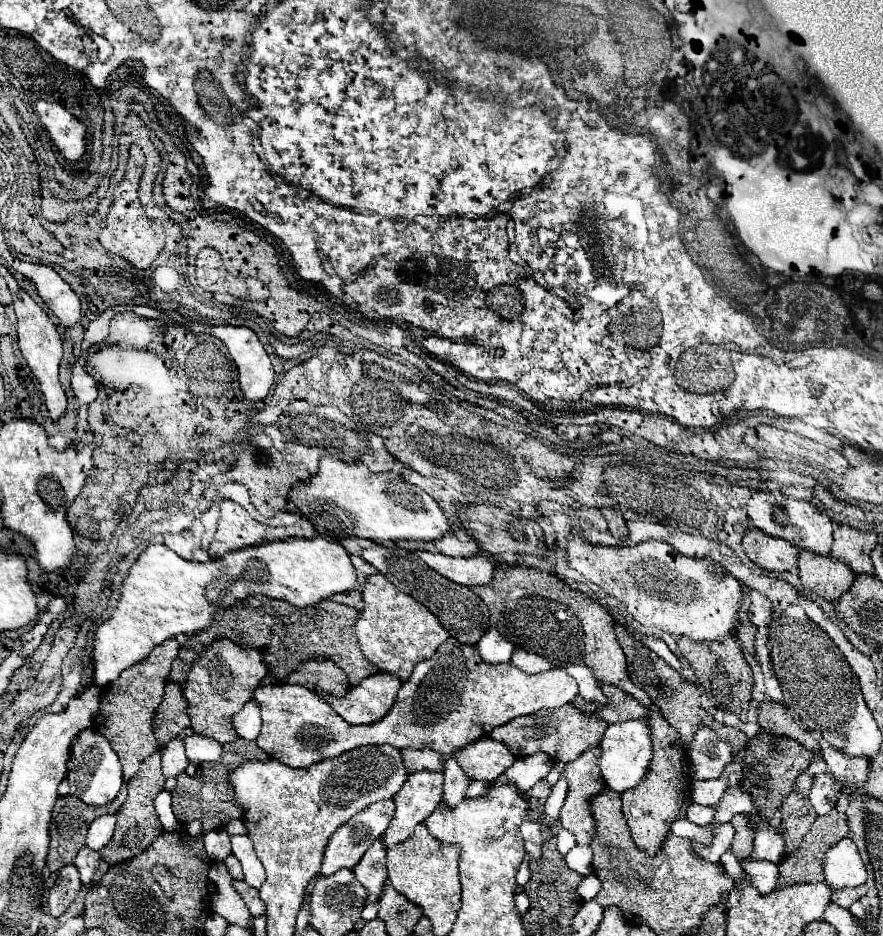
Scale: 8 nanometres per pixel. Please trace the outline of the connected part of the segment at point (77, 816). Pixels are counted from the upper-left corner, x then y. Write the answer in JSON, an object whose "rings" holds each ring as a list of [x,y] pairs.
{"rings":[[[126,787],[118,793],[118,797],[108,803],[108,805],[102,805],[102,807],[96,807],[96,805],[86,805],[82,803],[78,797],[74,795],[66,795],[66,797],[58,797],[56,799],[56,805],[54,805],[54,813],[52,813],[52,823],[50,823],[50,851],[48,851],[48,857],[46,857],[46,865],[50,871],[58,871],[62,869],[64,865],[70,865],[78,853],[78,849],[84,847],[86,843],[86,831],[90,827],[90,823],[104,815],[104,813],[116,813],[122,803],[126,799]]]}

